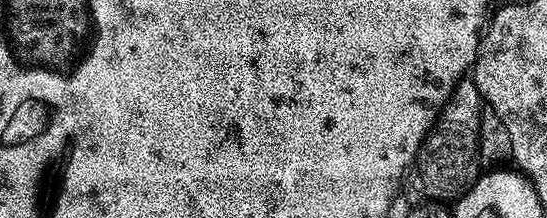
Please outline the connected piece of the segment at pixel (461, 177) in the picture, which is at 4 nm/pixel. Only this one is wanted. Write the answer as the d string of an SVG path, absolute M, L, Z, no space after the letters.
M463 78L449 95L449 101L437 116L433 128L425 136L411 165L411 180L418 197L425 200L453 202L465 195L465 191L476 182L483 164L479 159L479 118L483 101L475 82Z

